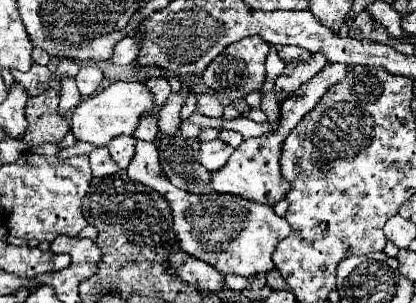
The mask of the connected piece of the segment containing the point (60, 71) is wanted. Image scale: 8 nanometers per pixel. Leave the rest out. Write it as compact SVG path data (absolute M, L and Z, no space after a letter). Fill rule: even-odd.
M61 60L59 66L57 66L57 72L55 72L55 78L61 84L61 76L75 76L77 72L79 72L79 64L77 62L73 62L73 60Z

